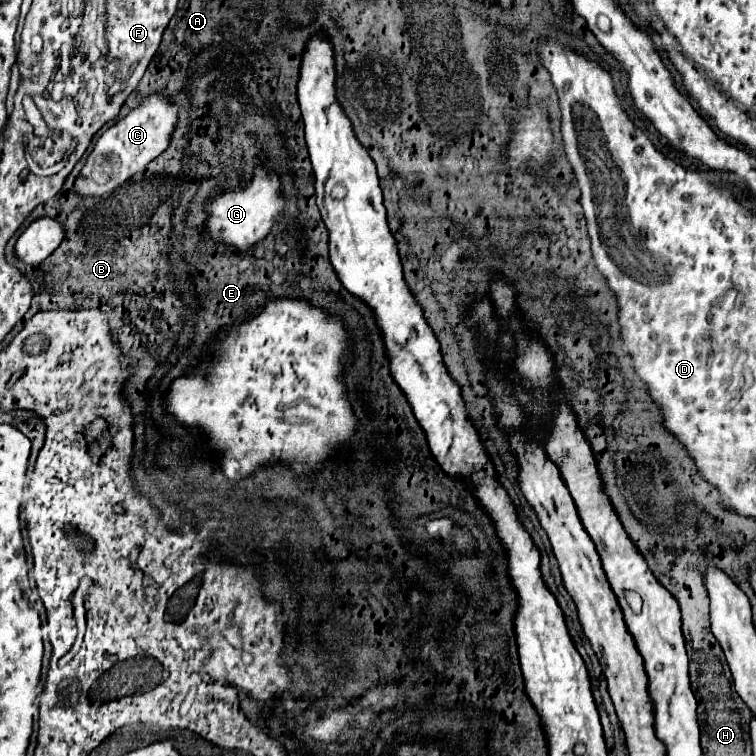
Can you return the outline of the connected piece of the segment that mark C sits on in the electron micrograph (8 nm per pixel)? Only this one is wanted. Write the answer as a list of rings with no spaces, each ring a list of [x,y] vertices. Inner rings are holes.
[[[158,93],[146,97],[140,107],[132,109],[124,119],[120,119],[100,135],[80,175],[74,179],[72,191],[80,197],[102,197],[106,193],[112,193],[122,183],[132,179],[138,171],[144,171],[146,165],[168,147],[174,125],[176,107]]]

